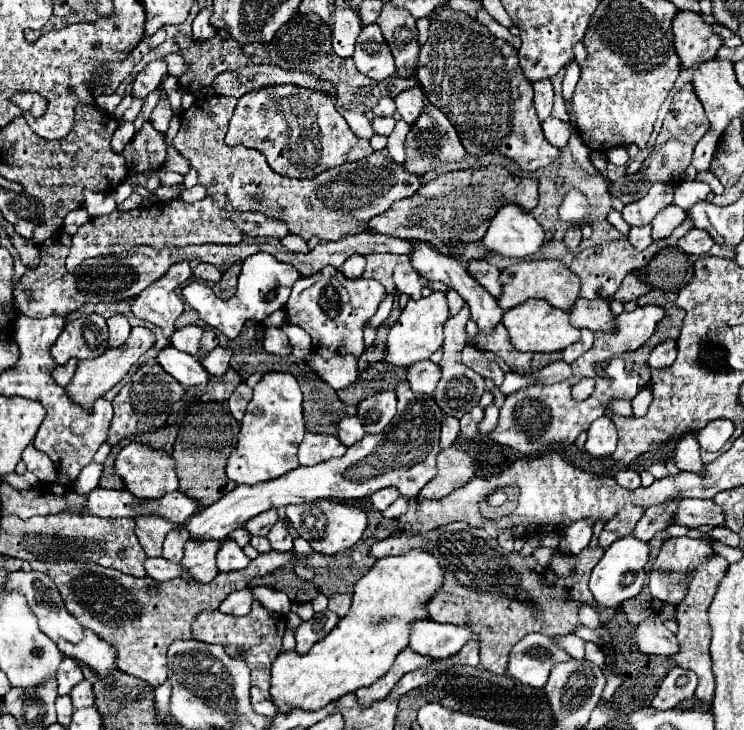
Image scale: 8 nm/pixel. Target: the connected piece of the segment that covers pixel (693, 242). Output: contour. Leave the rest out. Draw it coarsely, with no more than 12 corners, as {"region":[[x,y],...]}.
{"region":[[696,227],[678,239],[688,255],[706,255],[714,239]]}

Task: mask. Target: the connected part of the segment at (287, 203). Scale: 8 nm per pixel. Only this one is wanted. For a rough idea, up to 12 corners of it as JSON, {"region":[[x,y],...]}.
{"region":[[196,99],[174,147],[208,195],[302,239],[360,235],[422,181],[388,157],[290,179],[228,147],[238,99]]}

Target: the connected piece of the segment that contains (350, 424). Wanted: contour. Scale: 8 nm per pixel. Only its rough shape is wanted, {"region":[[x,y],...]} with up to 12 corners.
{"region":[[342,415],[336,435],[346,447],[364,437],[360,419]]}

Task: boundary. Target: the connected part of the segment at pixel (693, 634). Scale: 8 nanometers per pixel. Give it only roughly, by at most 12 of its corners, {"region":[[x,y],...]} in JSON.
{"region":[[710,555],[686,577],[676,607],[674,663],[698,675],[696,697],[710,707],[710,625],[706,609],[728,561]]}

